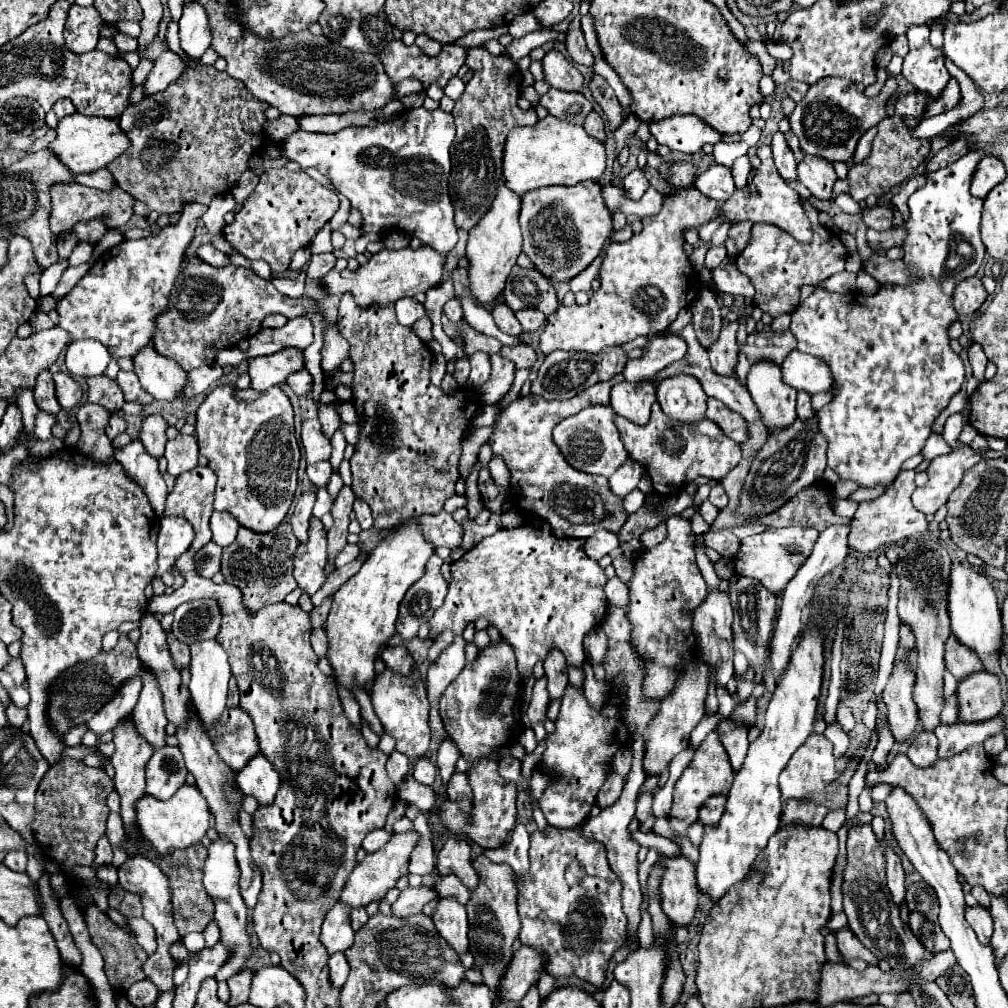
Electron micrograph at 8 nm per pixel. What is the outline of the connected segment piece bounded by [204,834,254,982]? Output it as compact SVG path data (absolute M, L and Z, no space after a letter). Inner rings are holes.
M218 834L216 840L212 840L212 844L208 846L208 858L204 862L204 888L216 906L214 922L220 928L220 942L228 948L228 960L216 974L218 982L238 974L246 966L246 962L252 958L252 950L254 950L250 942L250 934L248 934L248 906L244 904L244 898L240 896L240 886L238 886L240 866L236 864L234 852L236 852L236 846L232 844L232 840Z

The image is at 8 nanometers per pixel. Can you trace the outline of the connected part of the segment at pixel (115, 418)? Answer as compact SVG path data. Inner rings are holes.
M112 414L110 416L110 422L108 422L108 426L106 426L106 436L110 438L110 440L114 440L118 434L122 434L126 430L126 422L118 416L118 414Z

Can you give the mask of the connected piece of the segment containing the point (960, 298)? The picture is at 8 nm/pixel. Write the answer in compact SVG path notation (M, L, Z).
M968 278L968 280L962 280L958 284L958 288L954 290L952 294L952 300L954 300L954 310L958 314L974 314L980 310L980 306L984 304L986 300L986 290L980 282L980 278Z

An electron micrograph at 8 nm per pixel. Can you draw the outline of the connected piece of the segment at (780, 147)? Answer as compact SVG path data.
M776 132L772 140L772 156L774 164L784 180L796 180L796 160L792 150L788 148L788 142L784 140L784 132Z

